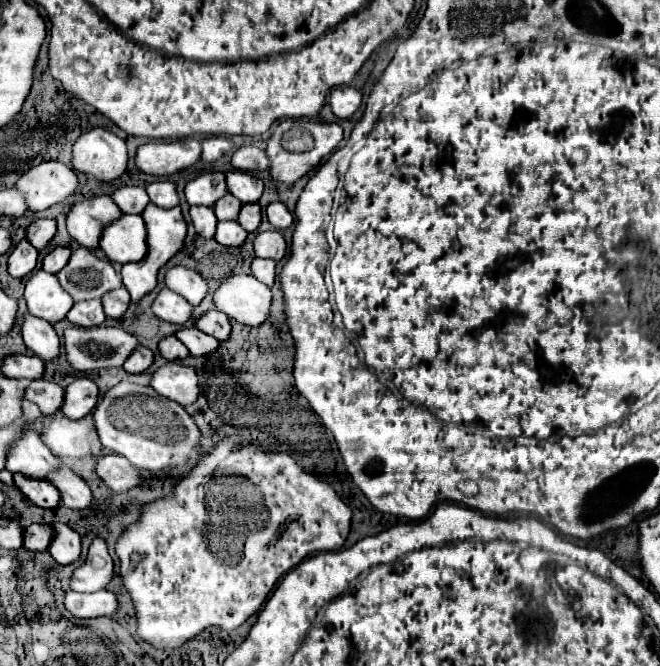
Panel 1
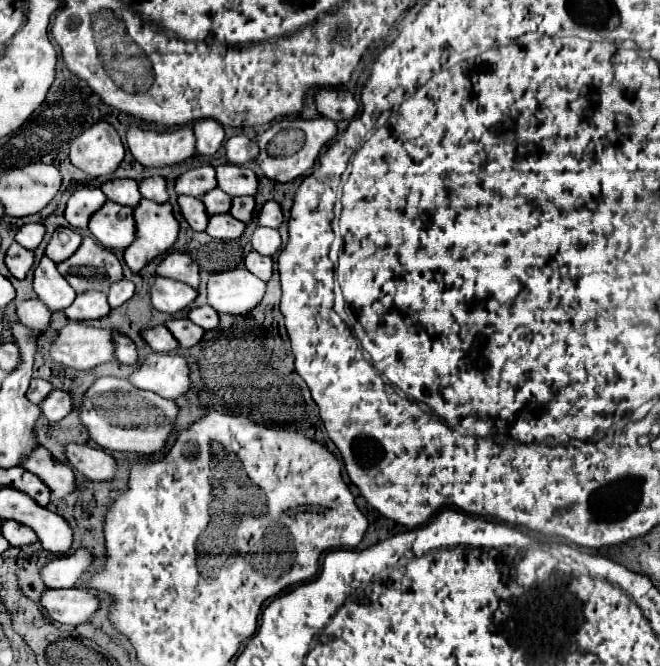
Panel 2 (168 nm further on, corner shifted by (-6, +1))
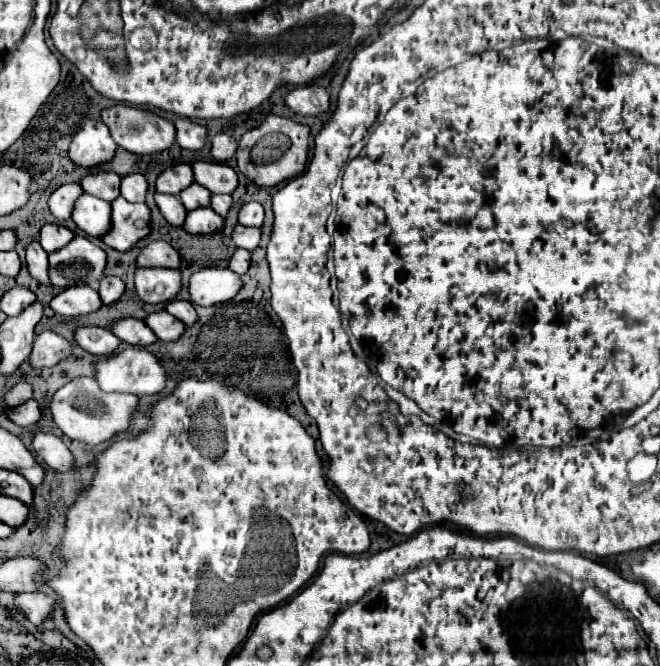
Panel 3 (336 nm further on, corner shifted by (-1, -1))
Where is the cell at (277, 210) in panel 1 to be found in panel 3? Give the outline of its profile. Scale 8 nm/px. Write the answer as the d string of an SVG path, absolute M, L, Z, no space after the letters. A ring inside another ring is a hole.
M256 201L246 203L240 209L240 223L242 225L250 225L250 227L262 227L264 223L264 207Z

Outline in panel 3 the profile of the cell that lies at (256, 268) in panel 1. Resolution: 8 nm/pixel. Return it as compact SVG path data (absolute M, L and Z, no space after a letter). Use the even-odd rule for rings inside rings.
M236 249L236 253L230 259L230 269L238 275L244 275L250 269L250 253L246 249Z

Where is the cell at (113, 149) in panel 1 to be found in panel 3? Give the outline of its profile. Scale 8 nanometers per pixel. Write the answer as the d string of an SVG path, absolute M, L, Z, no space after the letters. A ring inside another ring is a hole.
M88 121L70 143L70 159L84 169L98 167L114 159L116 143L102 121Z

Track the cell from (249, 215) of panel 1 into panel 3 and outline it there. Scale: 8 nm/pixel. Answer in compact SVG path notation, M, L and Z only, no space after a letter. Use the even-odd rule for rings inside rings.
M212 195L212 209L218 215L226 217L228 211L230 211L230 207L232 207L232 195Z

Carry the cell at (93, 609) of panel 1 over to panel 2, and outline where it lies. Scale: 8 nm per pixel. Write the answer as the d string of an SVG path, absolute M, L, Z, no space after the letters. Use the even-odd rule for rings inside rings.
M47 589L43 591L39 605L57 623L79 625L89 621L97 611L99 601L87 589Z

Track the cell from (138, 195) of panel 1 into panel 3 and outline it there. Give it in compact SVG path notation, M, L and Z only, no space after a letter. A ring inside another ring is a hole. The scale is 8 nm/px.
M98 171L98 173L90 173L86 175L80 185L84 189L84 193L88 195L94 195L98 199L104 199L104 201L114 201L120 197L118 193L118 185L120 185L122 177L116 175L116 173L106 173L106 171Z

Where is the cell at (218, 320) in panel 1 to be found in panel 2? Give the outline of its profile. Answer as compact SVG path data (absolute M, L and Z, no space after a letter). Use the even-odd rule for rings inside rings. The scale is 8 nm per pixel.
M203 305L203 307L197 307L197 309L191 309L189 315L187 315L195 325L199 325L201 329L215 329L219 325L219 315L213 307L209 305Z

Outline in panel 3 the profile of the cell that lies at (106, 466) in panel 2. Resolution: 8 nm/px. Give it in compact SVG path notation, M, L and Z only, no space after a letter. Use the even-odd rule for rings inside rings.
M36 433L34 449L36 449L36 453L42 457L42 461L50 469L62 471L62 473L74 469L74 455L72 455L72 451L56 435Z

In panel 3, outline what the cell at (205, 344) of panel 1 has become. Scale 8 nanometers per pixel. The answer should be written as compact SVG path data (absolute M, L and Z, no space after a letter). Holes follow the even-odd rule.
M166 311L152 313L144 321L162 341L178 341L178 337L182 337L182 331L186 331L186 325Z

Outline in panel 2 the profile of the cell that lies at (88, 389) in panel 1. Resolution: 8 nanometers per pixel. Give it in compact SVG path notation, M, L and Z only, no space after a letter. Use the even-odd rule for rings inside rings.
M55 389L47 395L47 399L43 399L39 407L43 417L47 417L49 421L61 421L71 411L71 397L65 391Z

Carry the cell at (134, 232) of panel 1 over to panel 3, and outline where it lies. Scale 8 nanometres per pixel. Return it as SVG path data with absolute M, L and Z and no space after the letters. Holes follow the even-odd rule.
M82 195L76 201L72 221L90 237L104 237L110 231L110 203L92 195Z

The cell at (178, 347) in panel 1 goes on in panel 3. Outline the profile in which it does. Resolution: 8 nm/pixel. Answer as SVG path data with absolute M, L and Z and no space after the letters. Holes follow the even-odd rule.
M120 319L112 325L112 333L118 335L122 341L130 343L130 345L138 345L138 347L146 347L158 341L158 337L152 333L152 329L148 329L148 325L140 319Z

